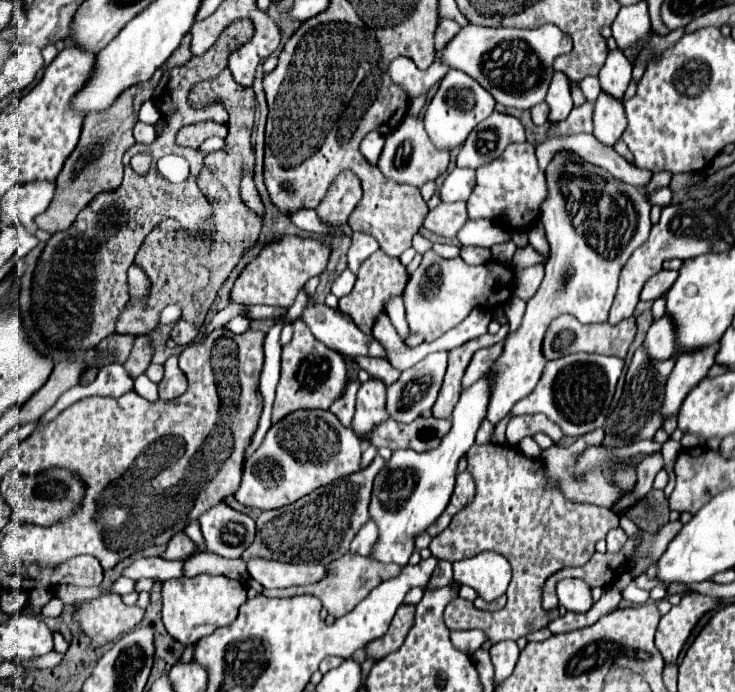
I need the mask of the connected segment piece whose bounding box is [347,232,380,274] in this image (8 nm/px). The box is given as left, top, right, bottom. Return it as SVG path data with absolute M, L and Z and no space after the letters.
M354 232L354 236L351 237L350 252L347 254L348 268L356 274L358 268L360 268L360 264L362 264L370 254L374 254L378 248L380 248L380 246L378 246L378 242L376 242L372 236L362 234L362 232L360 232L360 234Z

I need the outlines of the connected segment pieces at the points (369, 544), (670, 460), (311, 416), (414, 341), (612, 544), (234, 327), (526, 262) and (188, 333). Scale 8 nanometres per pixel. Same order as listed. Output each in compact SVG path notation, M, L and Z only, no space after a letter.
M368 520L360 528L360 532L354 536L354 540L350 544L350 550L356 552L356 554L360 554L360 556L370 556L376 540L378 540L378 526L372 520Z
M669 438L661 448L661 454L664 460L664 468L668 472L669 482L664 488L664 494L666 499L669 499L674 486L675 486L675 474L674 474L674 464L679 452L682 450L682 445L680 442L672 440Z
M296 410L284 416L280 422L272 424L260 448L248 458L248 462L244 464L242 484L234 492L234 498L248 508L260 508L260 510L282 508L314 492L320 486L326 486L338 478L358 472L362 468L360 458L362 458L360 438L350 428L342 426L340 420L336 420L336 416L330 410Z
M428 250L422 256L420 266L410 276L404 288L404 306L406 322L410 334L404 338L408 348L414 348L422 342L432 342L440 338L450 328L458 326L474 308L494 310L506 304L514 294L514 270L500 262L486 262L480 266L468 266L462 258L444 260L434 250Z
M616 528L616 530L610 530L608 536L606 536L606 542L608 542L608 552L620 552L622 544L628 540L628 536L624 534L622 528Z
M236 314L224 328L228 328L230 332L236 332L236 334L240 334L240 332L244 332L244 330L248 330L248 326L250 326L250 320L248 318L244 318L244 316L240 316L240 314Z
M528 244L528 246L516 250L516 254L514 254L514 258L512 258L512 268L522 270L522 268L528 268L528 266L534 266L543 261L544 256L540 256L540 254Z
M178 320L178 322L174 324L174 330L170 332L170 338L172 338L176 344L186 346L186 344L190 344L190 342L197 337L199 331L199 328L189 324L186 320Z

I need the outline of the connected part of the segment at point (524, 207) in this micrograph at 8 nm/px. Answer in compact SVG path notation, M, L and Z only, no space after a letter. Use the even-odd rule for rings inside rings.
M528 142L510 144L498 160L476 170L476 186L466 202L468 220L486 218L510 232L512 230L528 232L532 228L530 224L538 220L540 204L546 200L546 196L548 196L546 176L544 170L538 168L534 146Z

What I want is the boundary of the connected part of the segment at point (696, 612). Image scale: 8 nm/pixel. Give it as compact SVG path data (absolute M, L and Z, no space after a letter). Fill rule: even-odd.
M692 592L682 596L680 604L672 606L672 610L662 616L656 632L656 648L666 664L674 664L678 660L678 652L682 652L686 638L710 610L716 610L716 598Z

